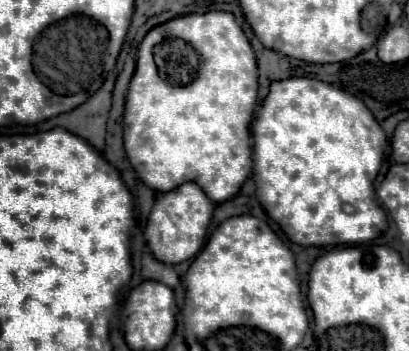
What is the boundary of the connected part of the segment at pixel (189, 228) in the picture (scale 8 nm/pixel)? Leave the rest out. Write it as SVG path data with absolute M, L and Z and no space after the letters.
M184 183L168 193L160 193L152 207L152 213L148 217L148 225L144 231L144 237L148 241L152 255L158 261L168 265L176 265L186 259L192 259L206 241L212 209L214 209L214 203L206 197L206 193L196 183Z

